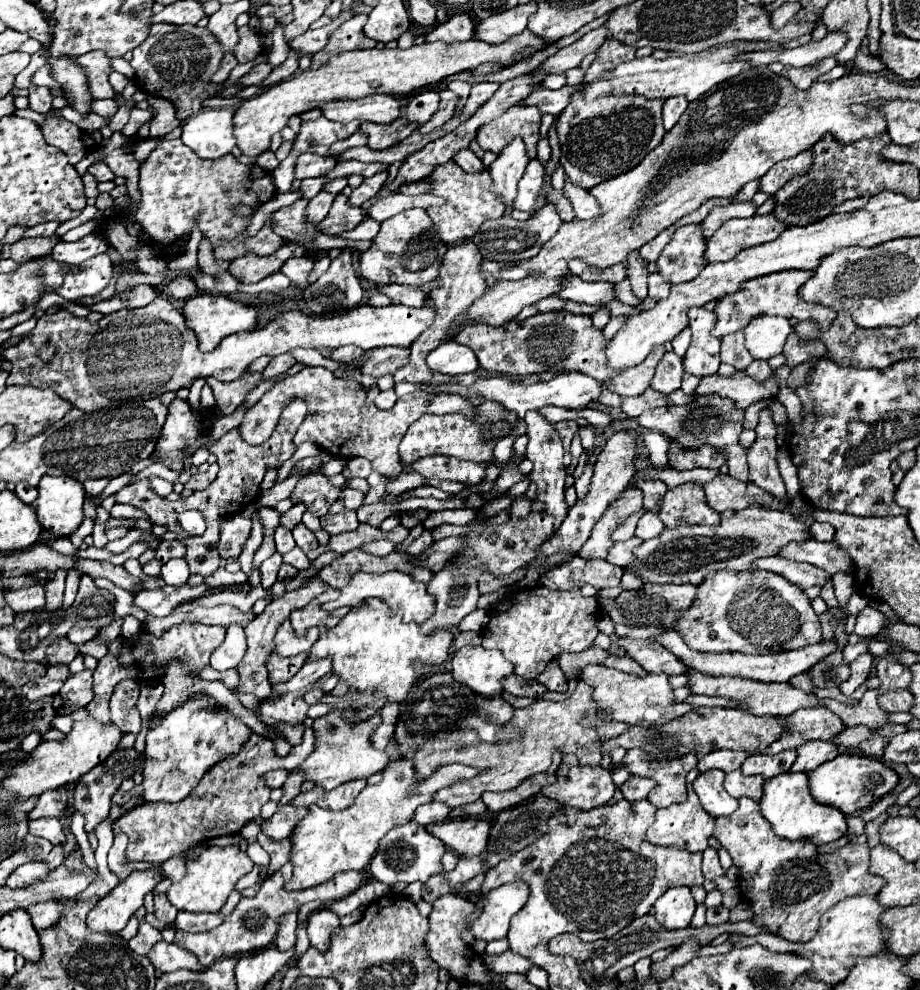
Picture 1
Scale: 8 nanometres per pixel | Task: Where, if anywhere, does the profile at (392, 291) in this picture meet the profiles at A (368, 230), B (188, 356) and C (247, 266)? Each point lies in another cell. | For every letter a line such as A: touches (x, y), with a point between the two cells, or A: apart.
A: apart
B: touches (410, 305)
C: apart

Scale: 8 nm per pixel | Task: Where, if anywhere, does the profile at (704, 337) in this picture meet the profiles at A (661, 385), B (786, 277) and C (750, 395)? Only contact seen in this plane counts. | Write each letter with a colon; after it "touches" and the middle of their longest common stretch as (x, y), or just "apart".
A: touches (683, 365)
B: touches (714, 325)
C: touches (709, 375)

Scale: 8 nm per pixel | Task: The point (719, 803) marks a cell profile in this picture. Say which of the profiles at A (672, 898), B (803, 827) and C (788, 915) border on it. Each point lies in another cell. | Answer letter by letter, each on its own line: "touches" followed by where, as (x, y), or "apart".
A: apart
B: apart
C: touches (730, 813)

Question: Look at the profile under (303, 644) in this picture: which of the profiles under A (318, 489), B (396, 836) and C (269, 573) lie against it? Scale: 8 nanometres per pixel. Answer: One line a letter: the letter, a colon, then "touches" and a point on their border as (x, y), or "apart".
A: apart
B: apart
C: apart

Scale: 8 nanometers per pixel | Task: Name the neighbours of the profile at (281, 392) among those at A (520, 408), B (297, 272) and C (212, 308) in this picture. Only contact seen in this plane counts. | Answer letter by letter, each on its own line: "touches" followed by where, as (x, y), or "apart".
A: touches (459, 394)
B: apart
C: apart

